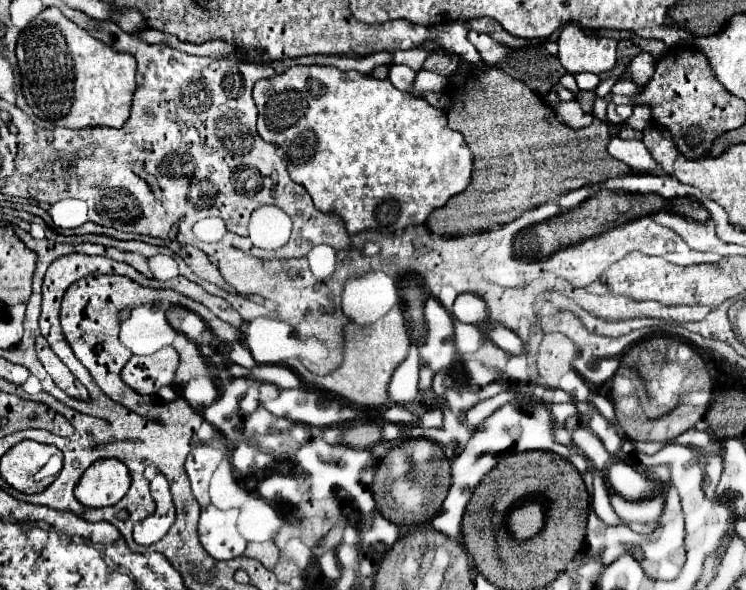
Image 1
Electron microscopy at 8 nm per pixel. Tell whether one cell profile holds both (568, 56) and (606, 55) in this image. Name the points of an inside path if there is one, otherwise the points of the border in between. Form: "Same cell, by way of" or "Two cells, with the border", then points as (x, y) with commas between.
Same cell, by way of (587, 61)

